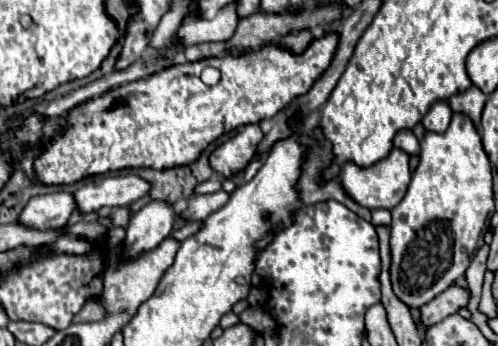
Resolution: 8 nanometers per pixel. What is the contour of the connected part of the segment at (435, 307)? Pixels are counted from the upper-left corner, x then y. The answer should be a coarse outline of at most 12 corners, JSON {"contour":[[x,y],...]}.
{"contour":[[450,286],[420,308],[424,330],[468,304],[468,292]]}

